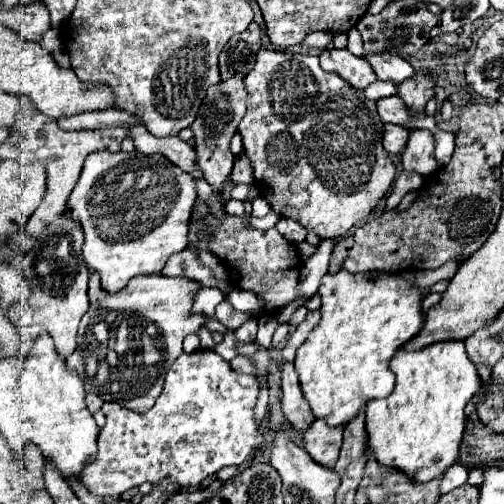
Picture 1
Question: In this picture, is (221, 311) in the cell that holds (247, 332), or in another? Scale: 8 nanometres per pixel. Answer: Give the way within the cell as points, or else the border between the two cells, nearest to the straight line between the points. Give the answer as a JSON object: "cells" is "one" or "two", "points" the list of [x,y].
{"cells":"two","points":[[235,332],[240,326],[242,326],[242,324],[244,324],[244,322],[247,322],[248,320],[250,320],[250,318],[257,316]]}

